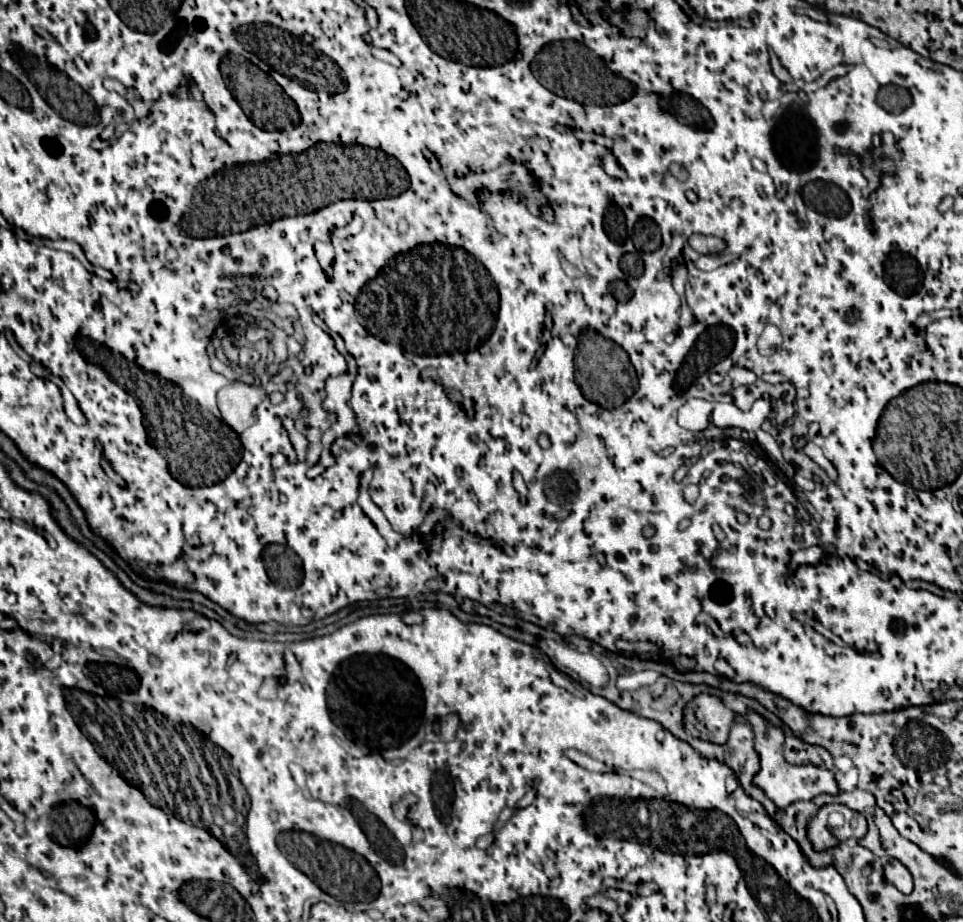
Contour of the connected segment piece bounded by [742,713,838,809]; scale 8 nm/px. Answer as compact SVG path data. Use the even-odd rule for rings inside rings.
M744 713L744 721L748 721L754 729L756 735L756 753L760 757L760 769L752 777L752 783L764 791L764 795L778 807L786 809L788 805L796 801L810 801L812 797L820 793L838 793L838 785L834 775L828 769L818 769L814 765L784 765L784 755L782 755L782 743L784 743L784 733L772 725L768 725L758 713Z

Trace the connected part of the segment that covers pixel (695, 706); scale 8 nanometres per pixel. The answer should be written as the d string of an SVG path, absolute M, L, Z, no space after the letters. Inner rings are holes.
M702 693L684 709L684 729L702 741L724 745L736 713L730 711L718 697Z

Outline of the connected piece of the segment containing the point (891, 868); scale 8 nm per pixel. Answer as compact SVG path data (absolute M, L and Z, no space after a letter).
M888 861L884 865L884 877L890 881L898 891L910 893L912 891L912 875L900 861Z

